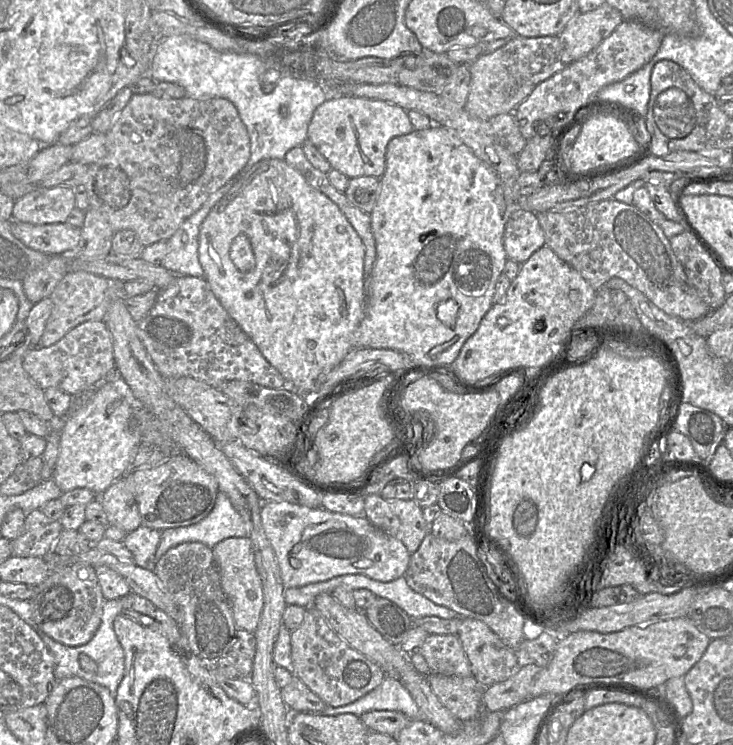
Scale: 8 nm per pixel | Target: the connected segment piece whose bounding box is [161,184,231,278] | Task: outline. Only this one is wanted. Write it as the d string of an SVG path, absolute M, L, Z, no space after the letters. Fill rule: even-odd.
M225 184L212 193L166 240L168 252L162 260L163 267L176 275L204 278L204 270L198 256L200 226L214 205L229 191L230 185Z

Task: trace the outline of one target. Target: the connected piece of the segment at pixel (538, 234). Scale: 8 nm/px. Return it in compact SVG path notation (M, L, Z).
M517 209L507 220L503 246L508 259L523 264L545 245L545 234L537 215L529 210Z

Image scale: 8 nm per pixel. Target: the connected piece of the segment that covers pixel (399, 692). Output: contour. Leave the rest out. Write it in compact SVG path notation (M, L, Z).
M387 675L379 686L377 686L375 689L371 690L361 698L357 699L356 701L345 706L327 706L321 713L315 714L335 716L339 714L349 713L360 717L366 712L378 710L398 711L405 714L410 720L423 720L416 702L414 701L413 697L406 689L406 687L403 685L403 683L397 677Z

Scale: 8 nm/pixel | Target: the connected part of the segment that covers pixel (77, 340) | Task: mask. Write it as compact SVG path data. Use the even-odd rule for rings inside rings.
M86 321L50 347L35 347L23 357L23 368L43 389L56 388L77 396L116 373L111 333L102 321Z

